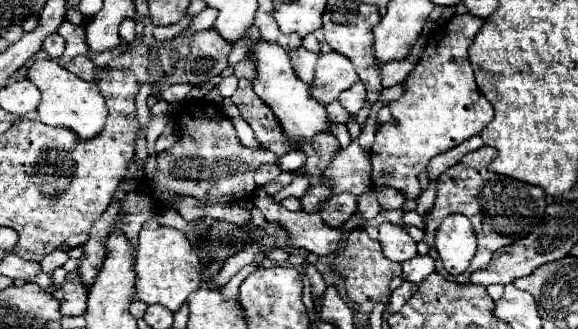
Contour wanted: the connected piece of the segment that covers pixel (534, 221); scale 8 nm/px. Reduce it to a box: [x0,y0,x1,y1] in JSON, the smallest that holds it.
[424,146,546,276]

